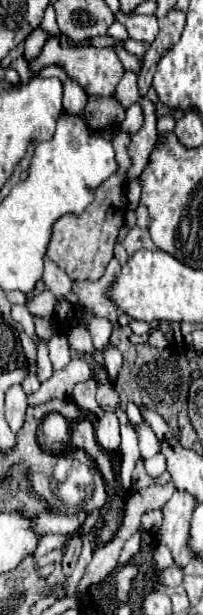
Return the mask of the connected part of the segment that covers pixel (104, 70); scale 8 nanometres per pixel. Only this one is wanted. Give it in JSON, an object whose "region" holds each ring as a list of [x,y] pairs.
{"region":[[[48,38],[44,48],[42,48],[42,54],[36,58],[36,60],[30,60],[30,66],[34,72],[42,70],[44,66],[50,66],[50,64],[60,64],[66,74],[76,80],[80,86],[84,86],[84,90],[90,94],[90,96],[112,96],[122,74],[124,74],[124,68],[122,68],[122,62],[118,60],[116,52],[112,48],[92,48],[92,46],[68,46],[68,48],[62,48],[58,38]]]}

